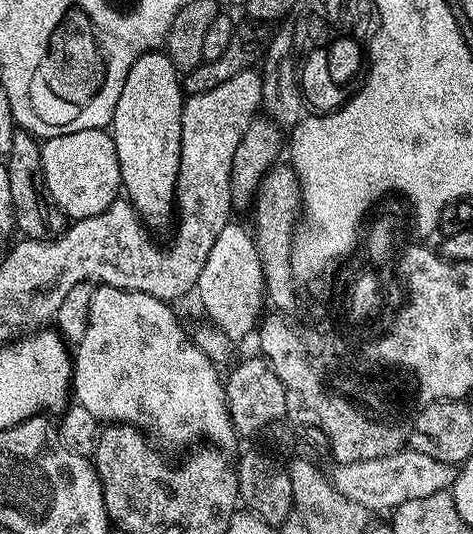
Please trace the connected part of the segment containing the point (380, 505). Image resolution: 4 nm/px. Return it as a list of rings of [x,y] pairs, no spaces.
[[[405,448],[378,460],[341,462],[333,465],[330,481],[334,489],[371,512],[394,512],[406,500],[422,500],[422,496],[434,496],[443,490],[451,491],[456,482],[457,467],[451,462],[434,460],[424,452]]]

